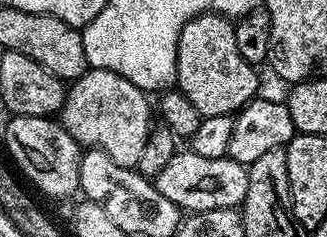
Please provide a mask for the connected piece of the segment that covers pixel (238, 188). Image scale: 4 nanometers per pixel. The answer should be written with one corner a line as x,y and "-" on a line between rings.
191,149
178,150
177,154
163,165
163,169
155,176
157,191
167,197
167,201
175,201
182,212
210,211
224,207
240,208
247,197
247,181
249,168
244,163
228,157
212,159
199,157

